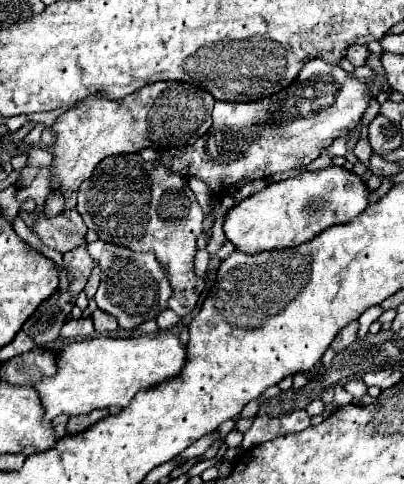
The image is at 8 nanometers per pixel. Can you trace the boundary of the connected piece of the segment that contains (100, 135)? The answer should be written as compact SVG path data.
M156 82L122 100L86 98L52 124L52 132L56 134L56 142L48 146L54 156L48 166L52 188L60 190L64 198L70 196L112 154L130 154L142 148L170 150L194 144L212 126L214 102L210 92L186 82Z

